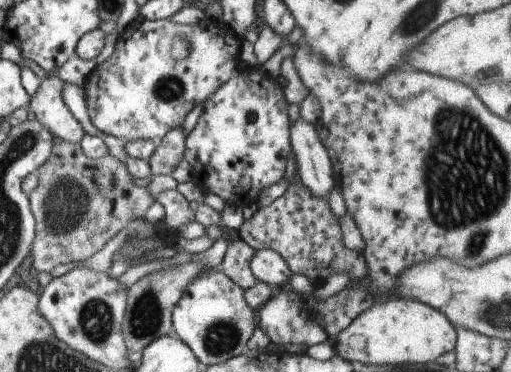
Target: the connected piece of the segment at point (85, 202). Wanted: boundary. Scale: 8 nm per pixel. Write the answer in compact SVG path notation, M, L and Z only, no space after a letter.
M67 141L52 146L49 158L38 168L38 185L28 195L31 210L36 220L36 231L32 242L33 266L40 272L50 272L67 262L85 260L99 252L109 240L115 238L131 220L143 217L155 202L147 187L139 188L131 181L125 164L111 156L92 159L81 148L80 143Z

